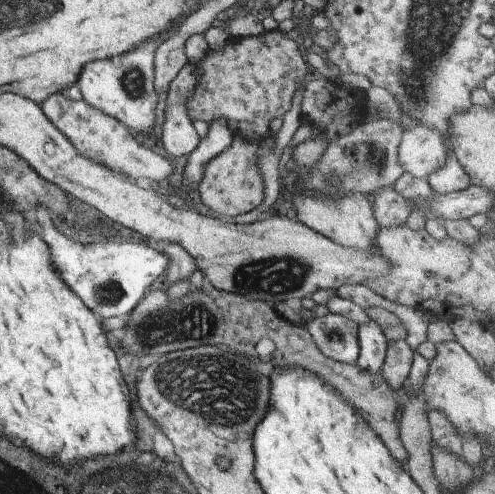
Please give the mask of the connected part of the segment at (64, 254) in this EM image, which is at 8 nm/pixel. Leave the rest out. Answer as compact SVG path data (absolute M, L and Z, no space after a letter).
M37 208L31 218L37 223L40 238L49 250L52 268L59 279L72 290L89 311L98 319L125 315L135 307L149 287L157 284L157 277L166 269L167 256L164 251L152 249L145 243L99 239L81 243L57 232L52 227L51 216L46 209Z

